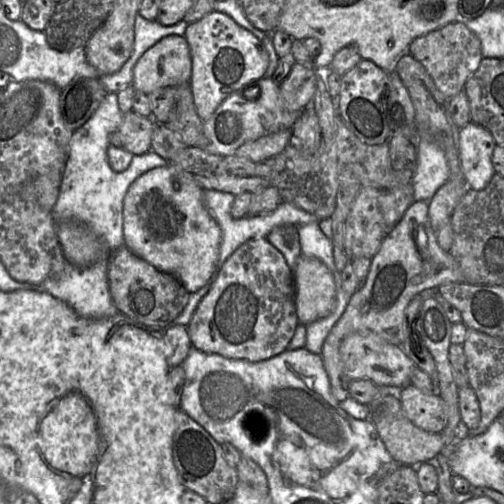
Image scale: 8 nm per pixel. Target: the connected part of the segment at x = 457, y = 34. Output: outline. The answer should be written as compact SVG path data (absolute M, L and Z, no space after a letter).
M461 19L414 39L408 47L408 53L423 65L446 99L464 89L466 81L478 69L483 59L479 38Z

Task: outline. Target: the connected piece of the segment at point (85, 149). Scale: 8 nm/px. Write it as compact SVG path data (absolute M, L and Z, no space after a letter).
M108 92L93 115L78 129L73 131L70 152L62 175L59 194L53 207L55 221L77 221L98 236L109 253L124 246L123 200L129 186L143 173L168 164L168 161L149 150L142 155L134 155L129 167L115 172L109 165L108 137L118 129L122 121L117 93Z

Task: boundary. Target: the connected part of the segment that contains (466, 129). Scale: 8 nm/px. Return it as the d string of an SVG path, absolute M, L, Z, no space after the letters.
M470 121L459 130L459 156L468 187L482 190L496 173L492 164L495 140L486 128Z

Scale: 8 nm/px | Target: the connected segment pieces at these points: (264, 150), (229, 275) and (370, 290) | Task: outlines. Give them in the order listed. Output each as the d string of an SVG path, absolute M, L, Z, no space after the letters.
M282 129L241 145L235 155L258 163L282 152L291 138L292 129Z
M254 238L224 262L187 329L192 346L202 352L258 362L287 350L298 324L293 272L266 238Z
M414 201L386 235L371 259L365 282L350 296L343 315L324 341L321 357L331 392L338 402L350 396L349 386L352 381L344 372L339 351L342 341L352 333L370 332L390 344L402 347L406 339L406 308L410 301L425 289L437 289L452 282L465 282L461 267L448 251L439 246L437 232L429 220L428 201Z

